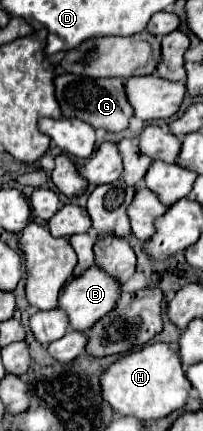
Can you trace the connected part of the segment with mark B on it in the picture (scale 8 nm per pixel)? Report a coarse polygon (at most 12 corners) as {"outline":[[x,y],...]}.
{"outline":[[93,265],[59,295],[69,325],[89,331],[117,307],[121,283]]}

